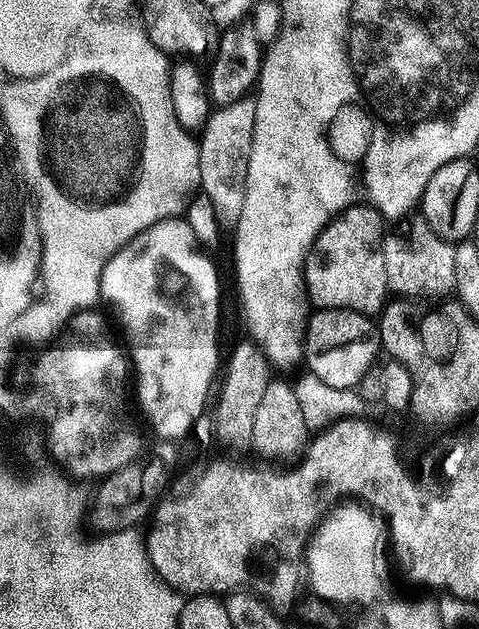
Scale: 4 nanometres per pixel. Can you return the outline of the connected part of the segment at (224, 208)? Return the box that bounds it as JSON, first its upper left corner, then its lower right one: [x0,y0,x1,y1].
[197,96,256,232]

